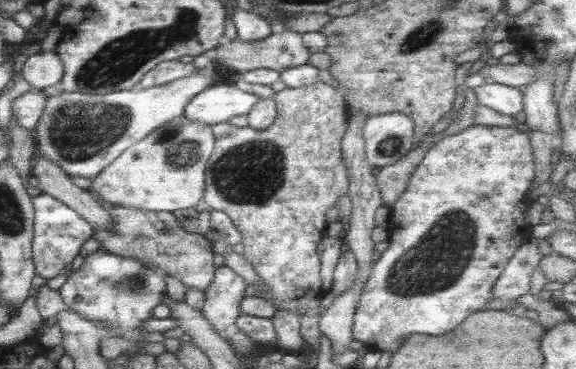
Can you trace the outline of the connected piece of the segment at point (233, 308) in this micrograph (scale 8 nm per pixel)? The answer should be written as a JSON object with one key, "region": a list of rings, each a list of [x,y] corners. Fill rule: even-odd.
{"region":[[[224,264],[216,268],[213,283],[204,291],[205,303],[200,312],[223,339],[228,340],[238,331],[235,326],[241,316],[241,302],[246,298],[245,288],[245,280]]]}

